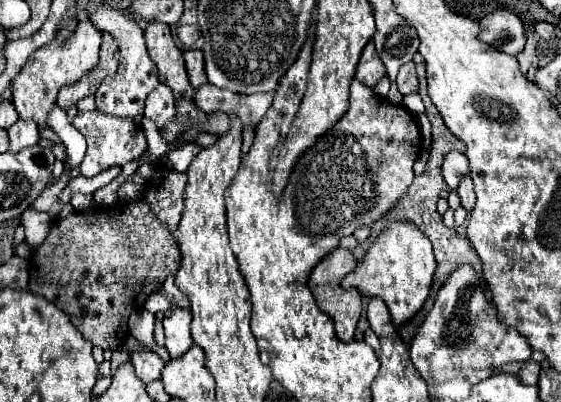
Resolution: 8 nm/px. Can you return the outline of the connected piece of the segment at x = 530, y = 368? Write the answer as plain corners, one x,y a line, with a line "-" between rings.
526,361
526,363
520,365
520,371
516,375
522,383
536,385
538,383
538,373
540,373
540,365
536,361

